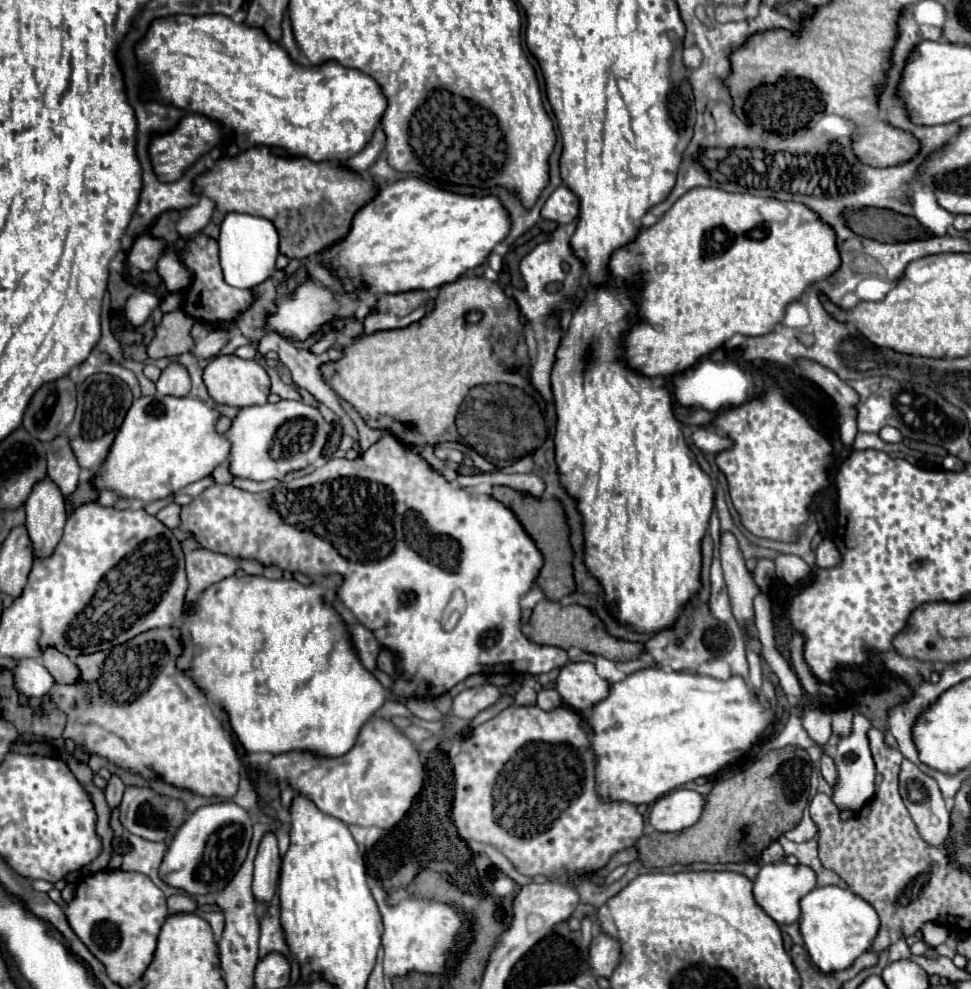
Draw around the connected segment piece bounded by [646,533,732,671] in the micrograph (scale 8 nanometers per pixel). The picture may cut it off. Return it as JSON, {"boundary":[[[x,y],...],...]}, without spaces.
{"boundary":[[[706,533],[704,539],[702,539],[702,571],[700,571],[702,589],[686,603],[684,611],[680,613],[680,617],[676,619],[676,623],[670,629],[660,631],[656,637],[652,637],[648,641],[648,651],[646,653],[650,653],[660,667],[672,667],[676,671],[696,669],[700,663],[704,663],[712,657],[718,657],[718,655],[726,655],[732,649],[732,641],[730,641],[730,635],[728,635],[728,629],[724,627],[724,623],[720,623],[718,619],[712,619],[712,615],[708,615],[710,561],[712,561],[712,539]]]}

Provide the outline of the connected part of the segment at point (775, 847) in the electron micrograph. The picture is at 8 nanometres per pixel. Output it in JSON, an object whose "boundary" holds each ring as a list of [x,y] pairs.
{"boundary":[[[772,841],[764,851],[762,851],[762,861],[764,863],[778,863],[782,857],[784,857],[784,851],[782,851],[782,845],[778,841]]]}

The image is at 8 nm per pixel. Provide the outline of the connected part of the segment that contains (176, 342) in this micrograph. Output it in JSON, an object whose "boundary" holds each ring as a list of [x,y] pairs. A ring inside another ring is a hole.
{"boundary":[[[184,311],[166,313],[162,323],[156,329],[156,335],[152,343],[148,345],[148,357],[160,359],[160,357],[176,357],[186,351],[192,351],[194,339],[190,335],[190,329],[194,325],[194,317],[190,317]]]}

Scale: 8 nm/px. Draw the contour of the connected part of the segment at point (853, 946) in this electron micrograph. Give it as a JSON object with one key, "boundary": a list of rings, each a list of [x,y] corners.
{"boundary":[[[816,887],[806,897],[802,897],[802,917],[800,931],[806,941],[806,949],[820,971],[842,971],[852,967],[852,963],[866,953],[880,929],[880,919],[874,907],[842,887]]]}

